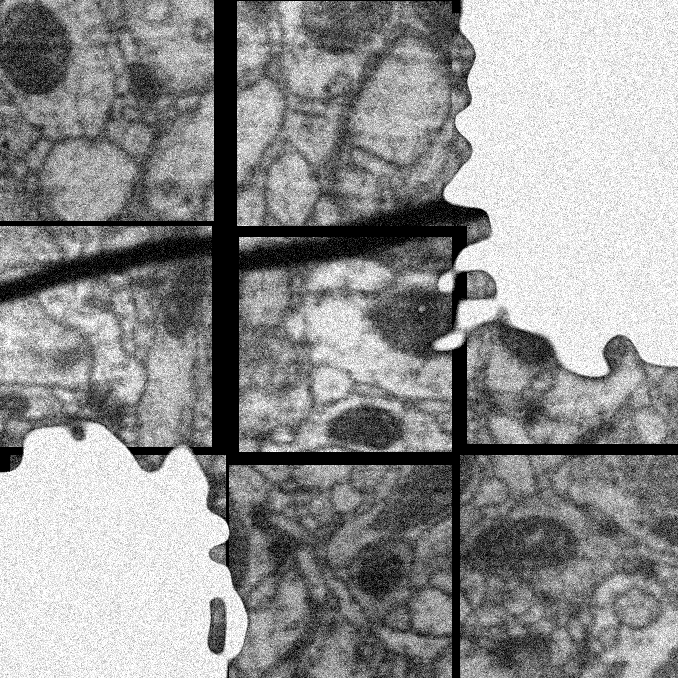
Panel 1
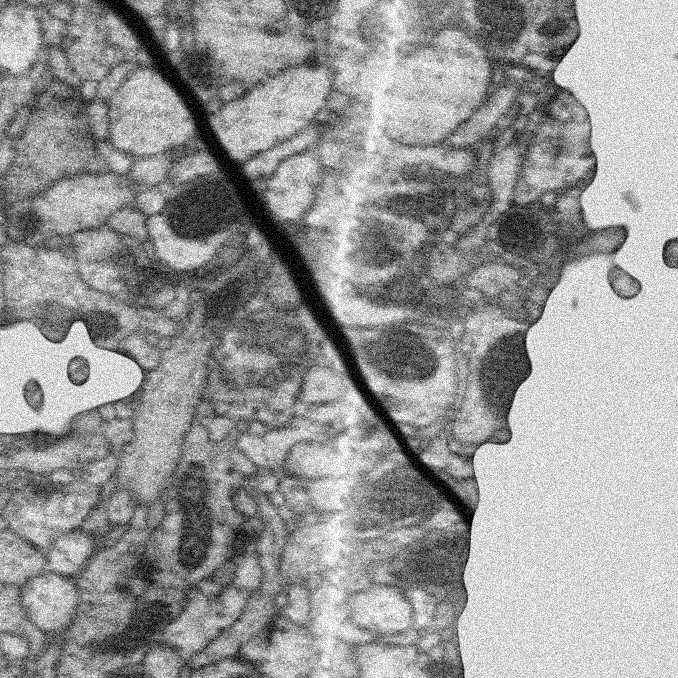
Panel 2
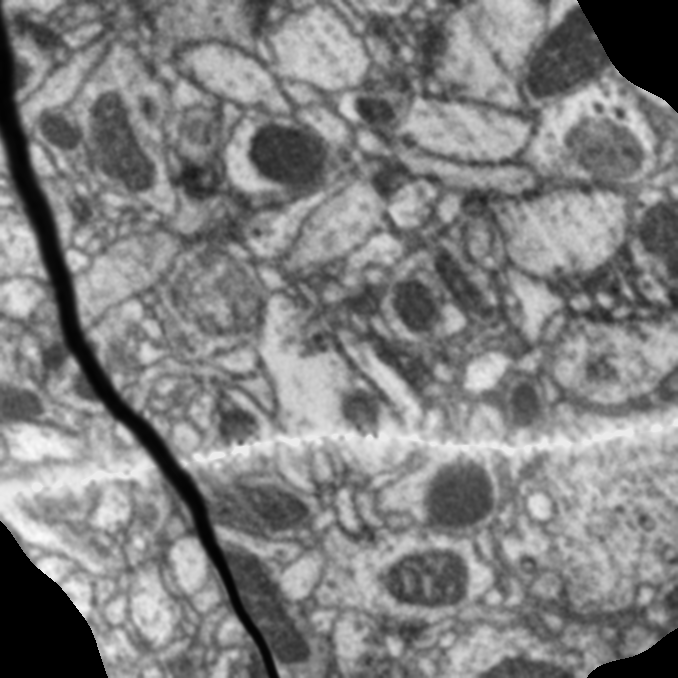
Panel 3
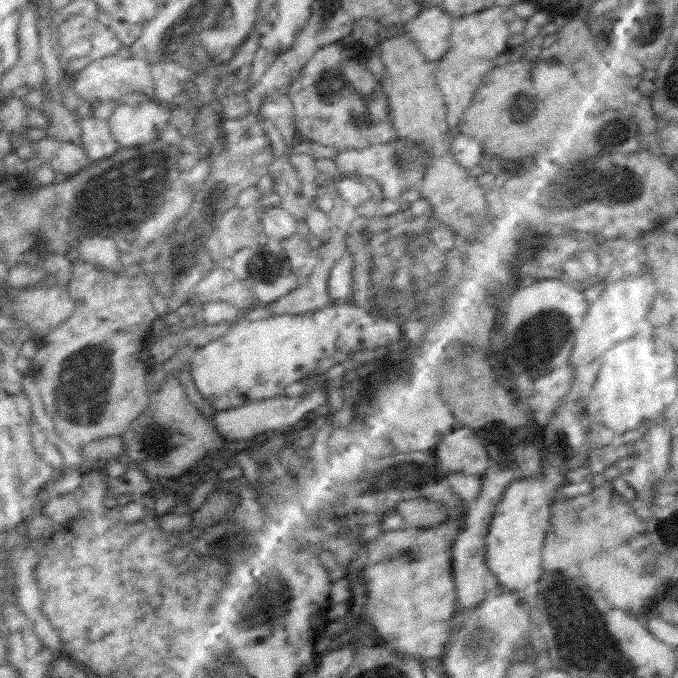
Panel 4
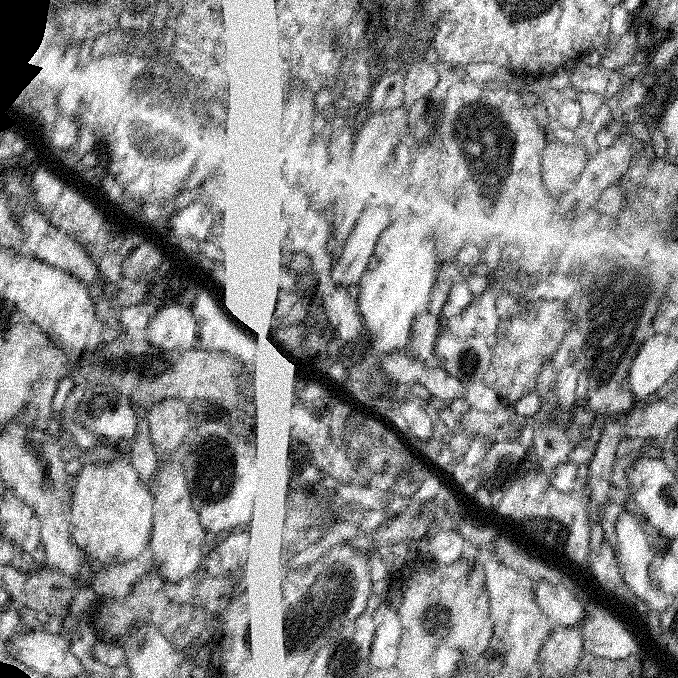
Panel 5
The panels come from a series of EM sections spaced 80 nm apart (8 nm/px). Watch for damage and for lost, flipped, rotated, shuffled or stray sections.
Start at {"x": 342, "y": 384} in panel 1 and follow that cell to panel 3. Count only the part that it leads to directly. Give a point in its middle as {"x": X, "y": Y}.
{"x": 243, "y": 361}

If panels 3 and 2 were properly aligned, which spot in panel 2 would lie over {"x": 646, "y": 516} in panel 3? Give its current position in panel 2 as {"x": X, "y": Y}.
{"x": 676, "y": 255}

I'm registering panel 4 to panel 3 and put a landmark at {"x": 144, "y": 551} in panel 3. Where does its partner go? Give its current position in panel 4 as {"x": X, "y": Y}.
{"x": 159, "y": 83}

